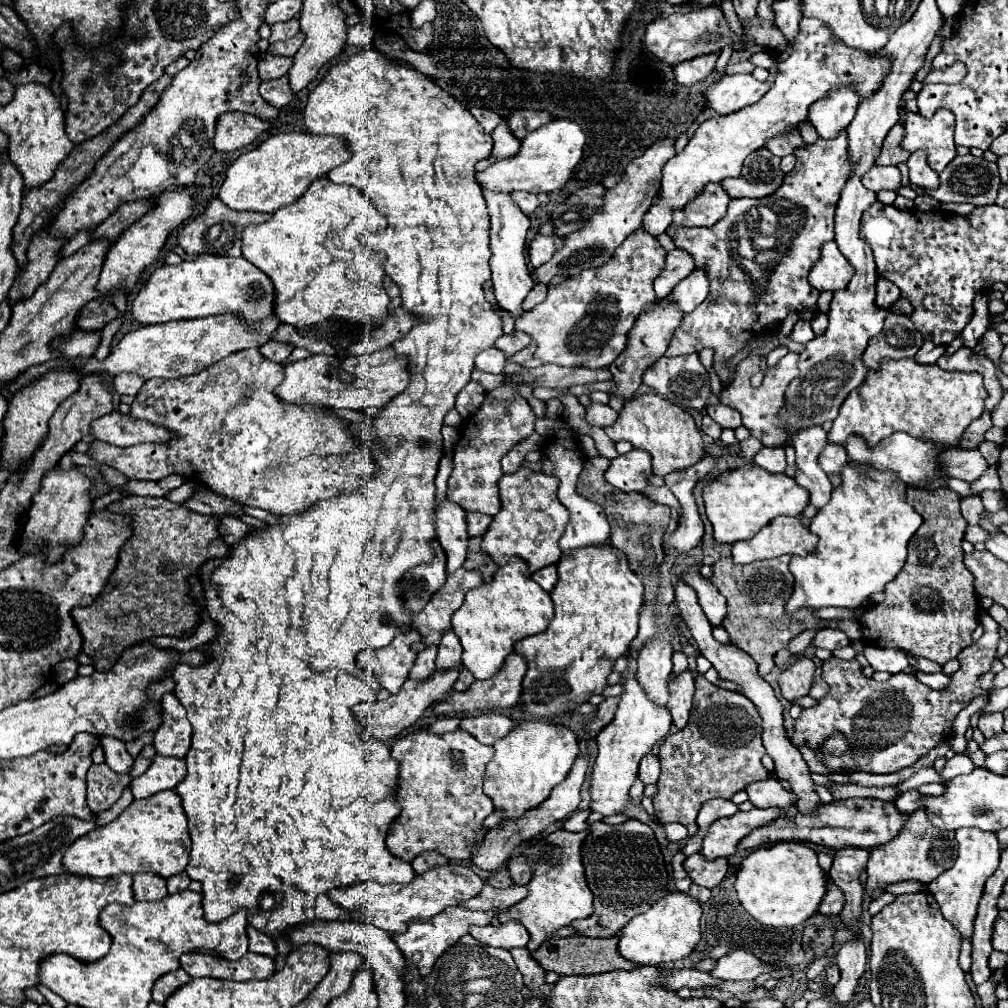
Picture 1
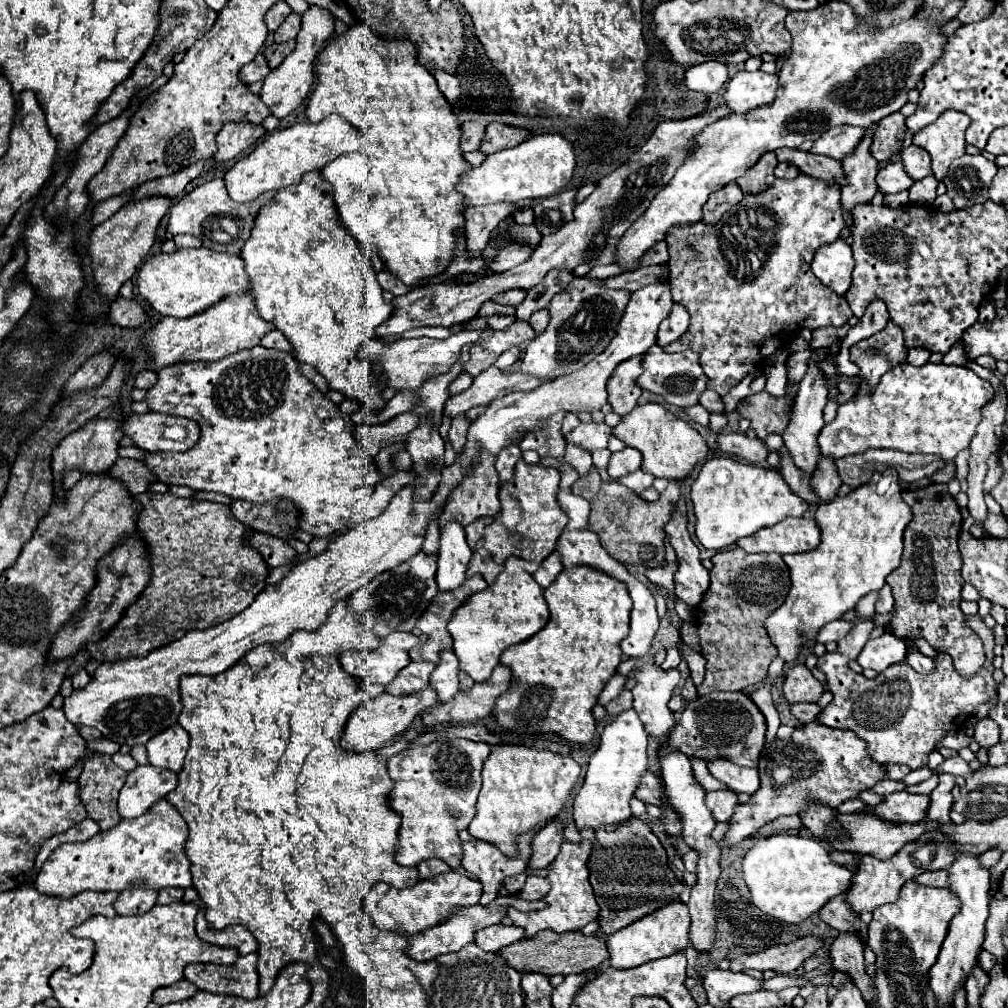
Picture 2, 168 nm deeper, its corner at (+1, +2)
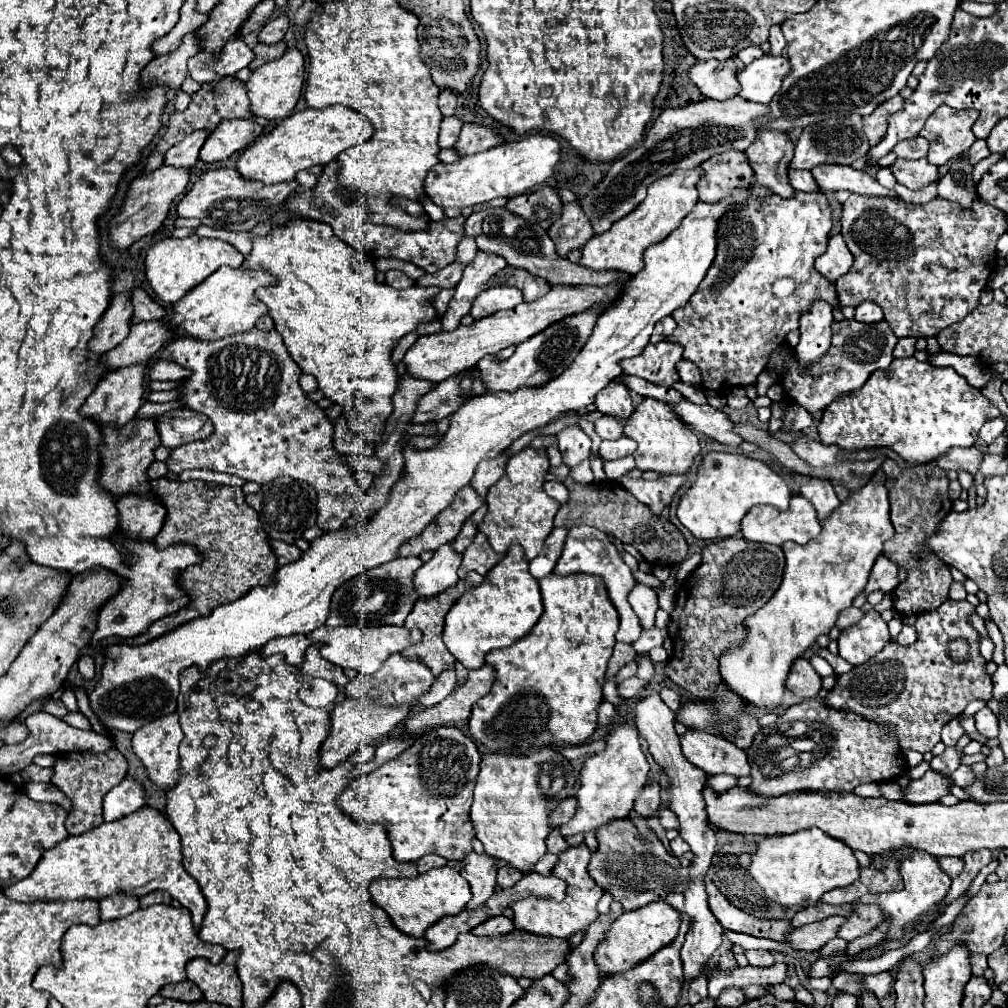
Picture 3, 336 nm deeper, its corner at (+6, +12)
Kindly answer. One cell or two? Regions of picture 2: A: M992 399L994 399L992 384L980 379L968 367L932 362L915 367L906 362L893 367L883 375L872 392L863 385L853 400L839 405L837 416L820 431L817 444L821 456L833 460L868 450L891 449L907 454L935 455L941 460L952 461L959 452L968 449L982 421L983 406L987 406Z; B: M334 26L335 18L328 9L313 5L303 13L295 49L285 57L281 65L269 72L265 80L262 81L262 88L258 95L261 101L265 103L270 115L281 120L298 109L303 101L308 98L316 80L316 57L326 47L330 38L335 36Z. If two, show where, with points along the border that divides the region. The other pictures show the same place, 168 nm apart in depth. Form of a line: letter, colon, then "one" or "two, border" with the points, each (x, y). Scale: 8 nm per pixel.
A: one
B: one

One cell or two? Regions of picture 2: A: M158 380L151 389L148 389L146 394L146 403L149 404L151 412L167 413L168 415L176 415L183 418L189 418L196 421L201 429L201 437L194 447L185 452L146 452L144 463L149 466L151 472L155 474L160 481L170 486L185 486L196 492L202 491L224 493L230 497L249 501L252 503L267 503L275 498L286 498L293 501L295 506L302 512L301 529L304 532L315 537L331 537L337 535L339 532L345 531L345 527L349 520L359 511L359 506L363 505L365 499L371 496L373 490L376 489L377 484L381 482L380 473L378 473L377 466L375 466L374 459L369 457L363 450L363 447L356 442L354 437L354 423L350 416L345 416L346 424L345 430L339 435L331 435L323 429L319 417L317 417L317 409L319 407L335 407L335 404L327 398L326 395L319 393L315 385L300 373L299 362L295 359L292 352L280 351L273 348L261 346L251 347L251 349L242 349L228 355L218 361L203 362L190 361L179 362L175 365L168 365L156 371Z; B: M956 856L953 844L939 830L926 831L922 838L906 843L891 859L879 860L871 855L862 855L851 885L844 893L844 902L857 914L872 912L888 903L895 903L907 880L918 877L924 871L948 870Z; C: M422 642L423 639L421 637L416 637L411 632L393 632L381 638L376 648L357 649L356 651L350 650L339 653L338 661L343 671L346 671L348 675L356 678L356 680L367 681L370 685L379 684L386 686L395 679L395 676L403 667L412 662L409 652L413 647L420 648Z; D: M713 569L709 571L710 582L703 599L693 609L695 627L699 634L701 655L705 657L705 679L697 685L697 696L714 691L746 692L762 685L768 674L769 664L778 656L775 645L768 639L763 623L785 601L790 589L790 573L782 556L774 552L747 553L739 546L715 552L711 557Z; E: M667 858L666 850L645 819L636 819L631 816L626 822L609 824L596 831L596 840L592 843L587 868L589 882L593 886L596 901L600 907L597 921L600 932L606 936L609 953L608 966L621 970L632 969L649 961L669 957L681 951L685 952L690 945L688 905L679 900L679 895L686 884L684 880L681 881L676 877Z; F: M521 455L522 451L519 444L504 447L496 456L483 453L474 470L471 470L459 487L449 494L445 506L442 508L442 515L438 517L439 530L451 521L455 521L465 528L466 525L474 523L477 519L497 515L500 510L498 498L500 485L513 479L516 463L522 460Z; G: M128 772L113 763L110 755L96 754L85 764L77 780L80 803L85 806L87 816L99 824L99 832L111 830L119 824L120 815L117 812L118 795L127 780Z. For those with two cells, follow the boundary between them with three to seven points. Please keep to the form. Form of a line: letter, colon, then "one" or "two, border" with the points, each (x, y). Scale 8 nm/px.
A: one
B: one
C: one
D: one
E: two, border (678, 900), (669, 902), (606, 936)
F: two, border (496, 456), (493, 465), (496, 470), (499, 486)
G: one

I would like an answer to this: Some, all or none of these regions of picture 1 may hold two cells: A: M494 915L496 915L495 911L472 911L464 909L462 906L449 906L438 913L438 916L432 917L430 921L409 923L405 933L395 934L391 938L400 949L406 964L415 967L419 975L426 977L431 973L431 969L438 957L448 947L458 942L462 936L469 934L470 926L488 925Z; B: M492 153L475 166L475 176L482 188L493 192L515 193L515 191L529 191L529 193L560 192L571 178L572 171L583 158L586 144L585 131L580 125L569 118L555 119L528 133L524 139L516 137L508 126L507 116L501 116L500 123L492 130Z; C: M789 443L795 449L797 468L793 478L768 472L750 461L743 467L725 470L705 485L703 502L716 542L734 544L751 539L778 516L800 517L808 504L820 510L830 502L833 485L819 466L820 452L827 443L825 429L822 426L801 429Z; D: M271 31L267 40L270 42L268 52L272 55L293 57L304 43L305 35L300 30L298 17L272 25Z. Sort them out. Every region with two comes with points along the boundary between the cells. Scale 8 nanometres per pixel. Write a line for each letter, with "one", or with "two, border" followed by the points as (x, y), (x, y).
A: one
B: two, border (521, 139), (519, 150), (514, 156), (496, 161), (483, 170), (475, 172)
C: two, border (792, 478), (807, 491), (809, 503)
D: two, border (300, 30), (283, 40), (270, 43)

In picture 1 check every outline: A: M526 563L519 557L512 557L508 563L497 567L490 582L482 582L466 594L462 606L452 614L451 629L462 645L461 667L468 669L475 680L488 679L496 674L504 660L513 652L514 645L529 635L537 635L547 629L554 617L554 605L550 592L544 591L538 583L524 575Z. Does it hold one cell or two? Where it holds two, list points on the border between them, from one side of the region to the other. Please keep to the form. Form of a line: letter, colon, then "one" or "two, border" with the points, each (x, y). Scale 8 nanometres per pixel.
A: one

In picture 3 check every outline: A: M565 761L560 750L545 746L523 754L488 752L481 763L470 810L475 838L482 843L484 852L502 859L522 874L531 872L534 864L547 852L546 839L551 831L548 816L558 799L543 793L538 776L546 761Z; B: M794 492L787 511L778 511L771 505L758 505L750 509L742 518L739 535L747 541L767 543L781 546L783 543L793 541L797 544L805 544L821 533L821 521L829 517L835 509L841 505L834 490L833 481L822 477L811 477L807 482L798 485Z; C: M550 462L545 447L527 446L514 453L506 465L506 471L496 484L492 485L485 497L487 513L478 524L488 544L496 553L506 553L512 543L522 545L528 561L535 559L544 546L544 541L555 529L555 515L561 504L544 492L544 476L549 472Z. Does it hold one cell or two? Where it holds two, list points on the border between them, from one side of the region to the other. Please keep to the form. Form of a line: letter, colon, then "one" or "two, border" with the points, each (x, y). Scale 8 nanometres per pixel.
A: one
B: two, border (796, 492), (801, 494), (813, 506), (817, 519), (820, 522)
C: one

